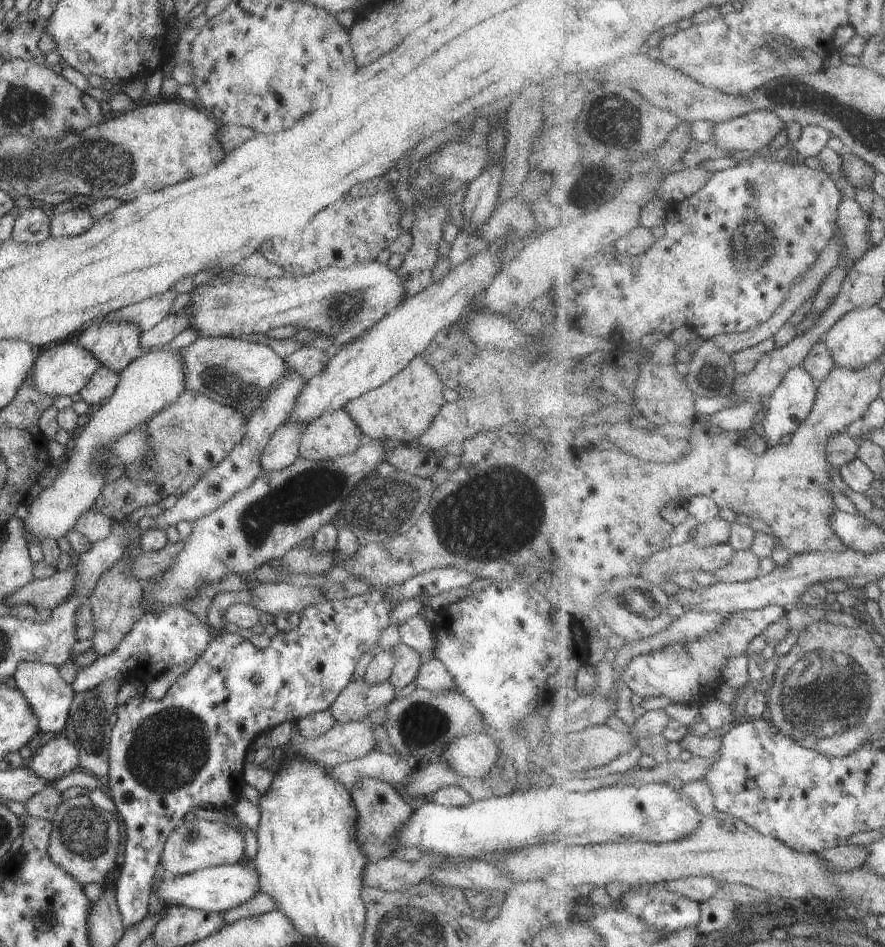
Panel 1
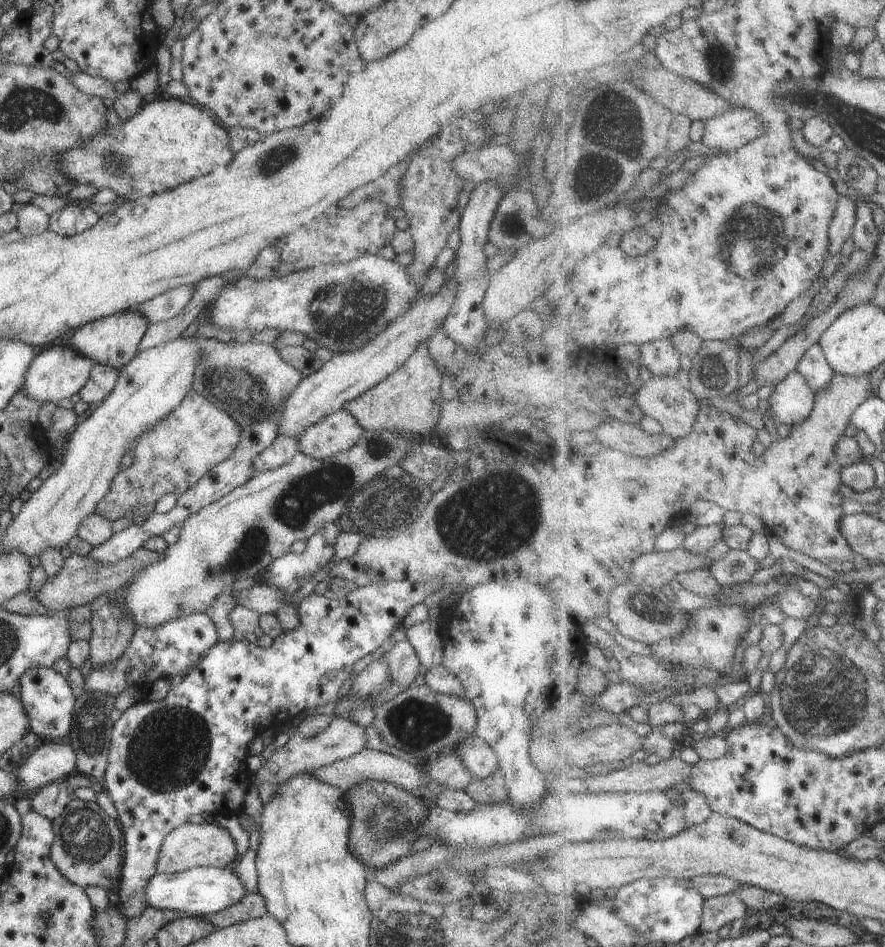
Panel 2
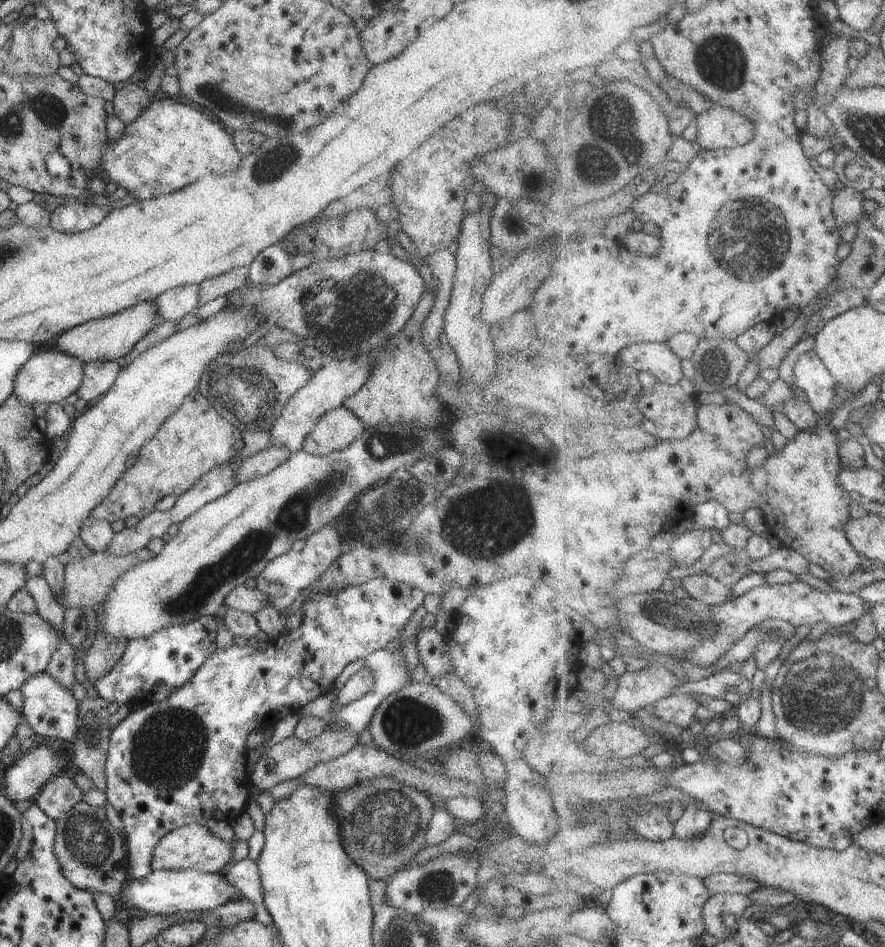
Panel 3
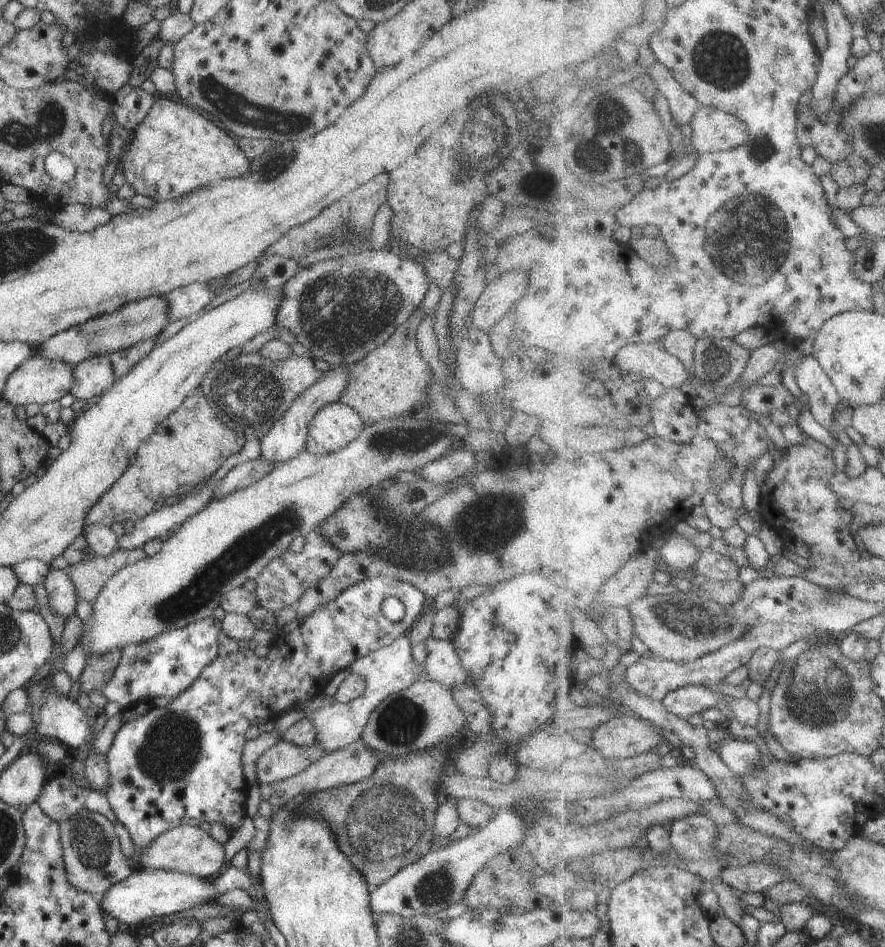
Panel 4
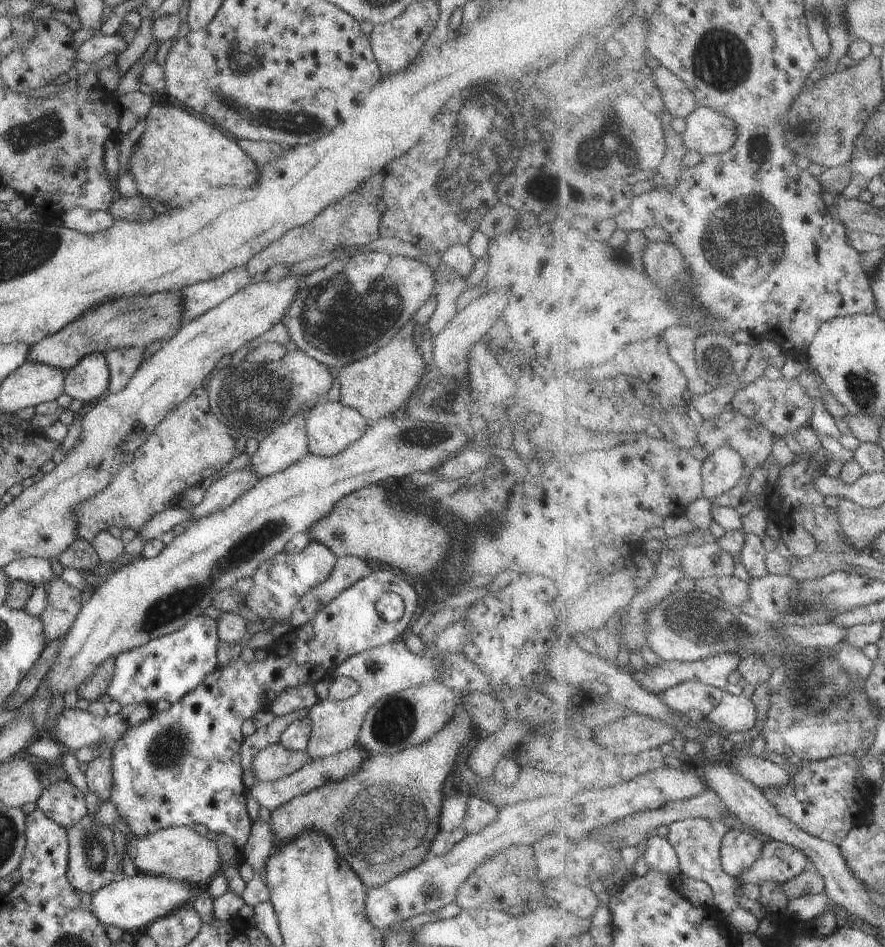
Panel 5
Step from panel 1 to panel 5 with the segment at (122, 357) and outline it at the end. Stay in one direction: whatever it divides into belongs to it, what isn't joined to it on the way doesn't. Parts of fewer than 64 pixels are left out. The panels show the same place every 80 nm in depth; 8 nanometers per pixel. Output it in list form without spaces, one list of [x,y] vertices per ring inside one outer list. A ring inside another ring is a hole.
[[[179,292],[154,293],[144,296],[122,296],[118,300],[108,300],[90,309],[74,322],[67,324],[62,330],[43,338],[29,347],[27,361],[45,364],[69,371],[87,354],[98,351],[106,352],[115,348],[146,348],[152,342],[164,343],[172,338],[182,326],[181,297]]]

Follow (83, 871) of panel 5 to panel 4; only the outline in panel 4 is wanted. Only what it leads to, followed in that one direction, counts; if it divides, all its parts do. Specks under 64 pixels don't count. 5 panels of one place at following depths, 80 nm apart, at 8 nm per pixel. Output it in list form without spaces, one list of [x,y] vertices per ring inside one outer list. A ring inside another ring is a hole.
[[[82,807],[71,817],[59,822],[59,831],[66,876],[74,888],[102,896],[110,887],[130,876],[132,870],[122,852],[119,836],[114,825],[103,814]]]

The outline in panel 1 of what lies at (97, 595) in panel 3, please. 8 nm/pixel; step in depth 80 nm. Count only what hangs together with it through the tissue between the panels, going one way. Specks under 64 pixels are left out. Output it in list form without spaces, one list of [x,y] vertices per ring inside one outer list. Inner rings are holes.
[[[179,540],[169,542],[159,551],[144,552],[141,550],[129,571],[133,577],[147,582],[150,579],[156,579],[162,573],[165,573],[174,562],[177,554],[184,548],[185,542]],[[72,557],[72,565],[66,571],[56,573],[45,579],[32,579],[22,588],[9,594],[1,602],[13,607],[14,605],[32,605],[42,608],[56,608],[63,600],[74,592],[77,570],[77,558]]]

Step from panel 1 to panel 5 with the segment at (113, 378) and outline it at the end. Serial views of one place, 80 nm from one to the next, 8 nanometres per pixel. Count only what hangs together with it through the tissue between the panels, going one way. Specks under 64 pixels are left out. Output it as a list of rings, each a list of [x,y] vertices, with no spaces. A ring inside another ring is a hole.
[[[94,351],[66,371],[64,394],[85,404],[97,400],[109,388],[110,371],[104,353]]]

